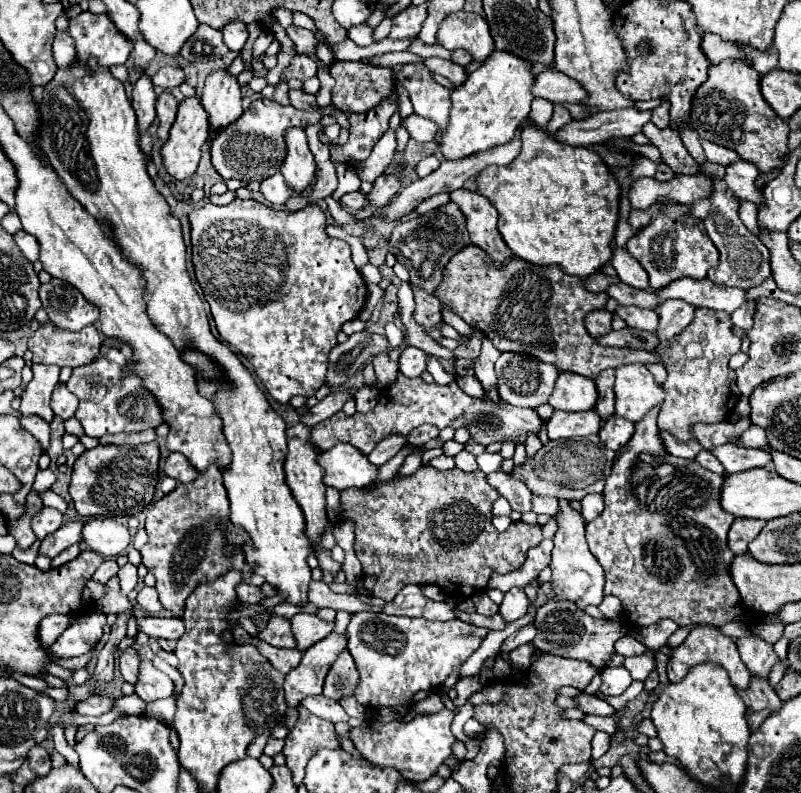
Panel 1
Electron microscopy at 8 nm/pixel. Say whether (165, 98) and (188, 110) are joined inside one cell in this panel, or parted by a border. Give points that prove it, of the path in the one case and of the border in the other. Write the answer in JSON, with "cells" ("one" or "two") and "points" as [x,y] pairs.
{"cells":"two","points":[[162,147],[167,143],[171,126],[173,126],[173,122],[175,122],[178,110],[178,103]]}

